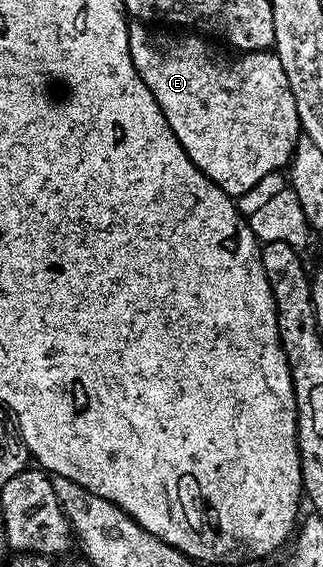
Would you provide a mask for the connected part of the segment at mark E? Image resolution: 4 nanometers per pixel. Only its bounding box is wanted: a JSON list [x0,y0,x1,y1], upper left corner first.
[128,21,302,197]

